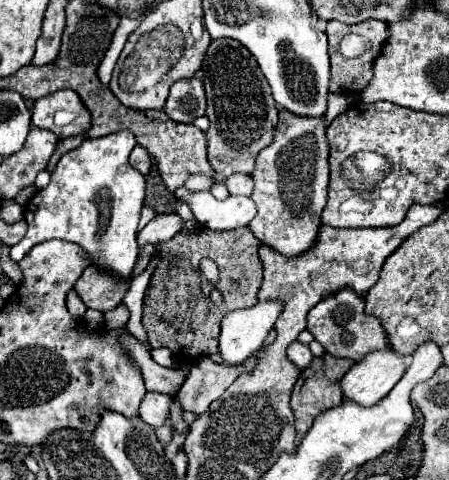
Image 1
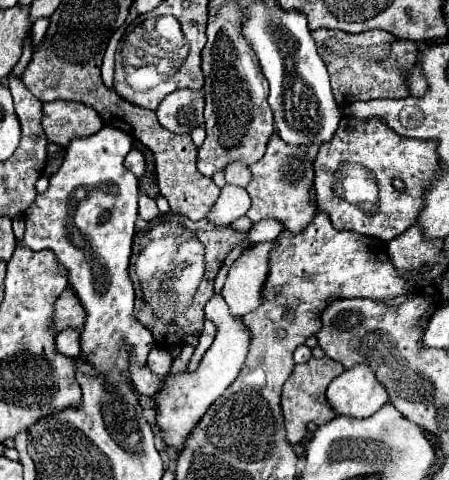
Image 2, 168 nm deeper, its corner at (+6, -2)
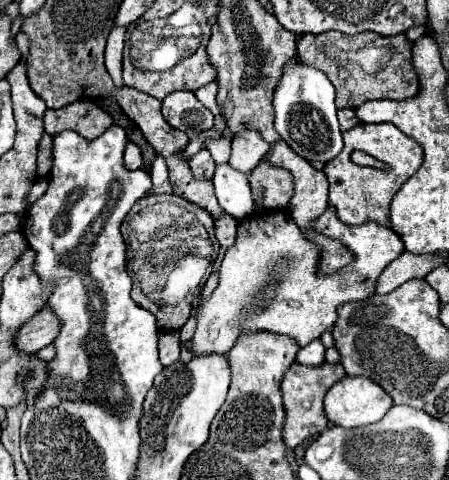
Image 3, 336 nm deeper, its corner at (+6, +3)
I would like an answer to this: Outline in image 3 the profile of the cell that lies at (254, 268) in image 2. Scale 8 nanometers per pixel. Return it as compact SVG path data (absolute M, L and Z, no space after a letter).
M327 206L327 210L313 220L311 228L323 236L329 236L333 240L339 240L345 244L345 248L353 254L353 262L347 264L347 268L339 268L339 272L323 272L319 268L321 252L319 248L297 228L297 224L291 220L291 214L287 210L261 210L255 214L245 216L237 226L237 240L235 244L225 252L221 266L219 266L219 282L217 288L211 292L211 296L197 306L195 320L197 328L193 338L189 340L189 352L195 356L199 354L227 354L237 338L241 334L249 332L273 332L273 334L285 334L293 338L301 348L317 338L337 322L337 308L347 302L365 300L375 294L377 278L385 270L387 264L391 264L405 248L401 244L401 238L387 226L381 226L377 222L365 222L365 224L345 224L339 220L333 206Z

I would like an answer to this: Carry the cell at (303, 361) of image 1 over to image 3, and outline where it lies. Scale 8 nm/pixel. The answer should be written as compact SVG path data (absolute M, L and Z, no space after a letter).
M313 340L305 348L299 350L297 354L299 364L309 364L309 366L321 366L325 362L325 346L321 340Z

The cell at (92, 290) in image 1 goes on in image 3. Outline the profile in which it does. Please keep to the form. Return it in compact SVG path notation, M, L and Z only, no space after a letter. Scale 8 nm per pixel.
M43 308L15 332L15 348L21 354L37 354L41 348L49 346L55 340L57 330L59 320L49 308Z

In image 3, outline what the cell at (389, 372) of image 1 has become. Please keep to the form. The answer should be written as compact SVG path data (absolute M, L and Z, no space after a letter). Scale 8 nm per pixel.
M345 376L325 396L325 416L327 416L329 424L341 426L347 430L379 422L391 406L393 406L393 400L389 400L389 394L385 394L383 388L379 388L375 382L371 382L365 376L357 376L357 378Z

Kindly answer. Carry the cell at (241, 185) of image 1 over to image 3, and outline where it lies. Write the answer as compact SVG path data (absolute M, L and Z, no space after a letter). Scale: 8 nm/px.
M257 130L239 132L239 136L233 138L233 152L231 152L229 164L235 170L251 172L259 164L259 160L265 158L265 152L269 152L269 146L271 144L265 142Z

